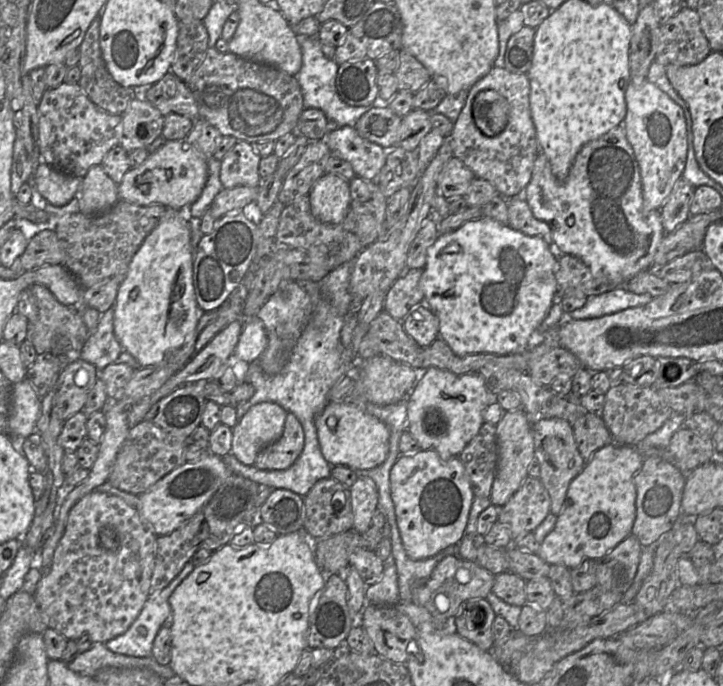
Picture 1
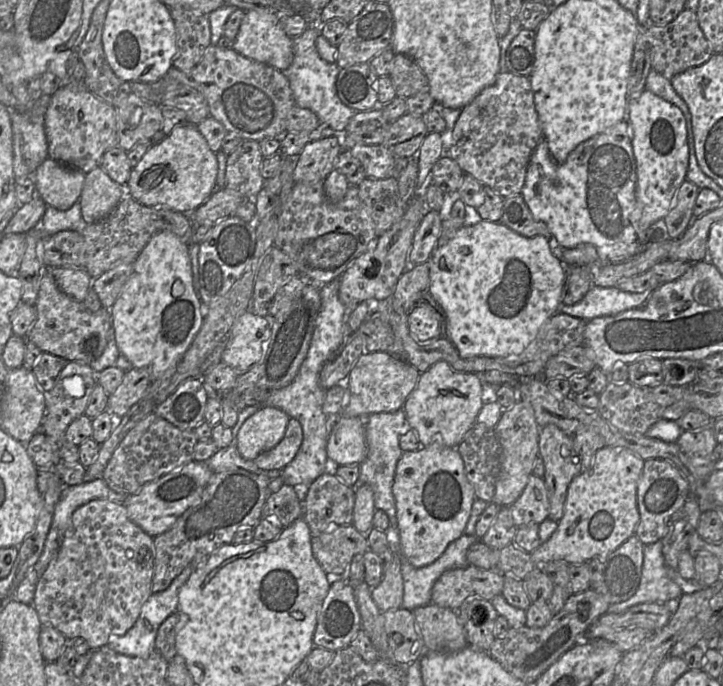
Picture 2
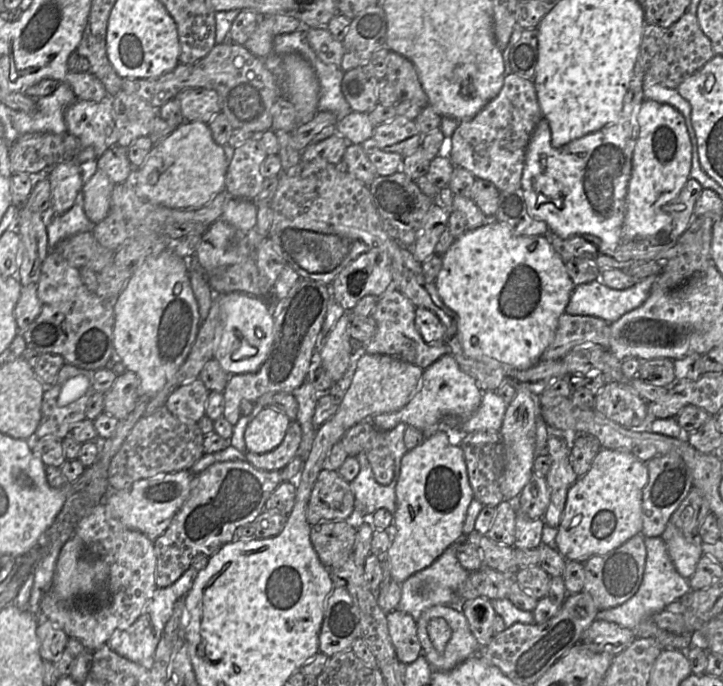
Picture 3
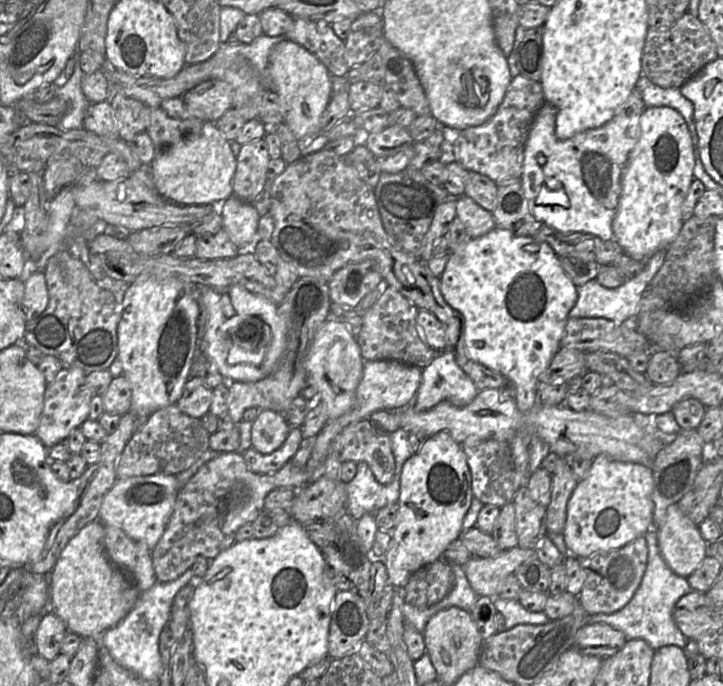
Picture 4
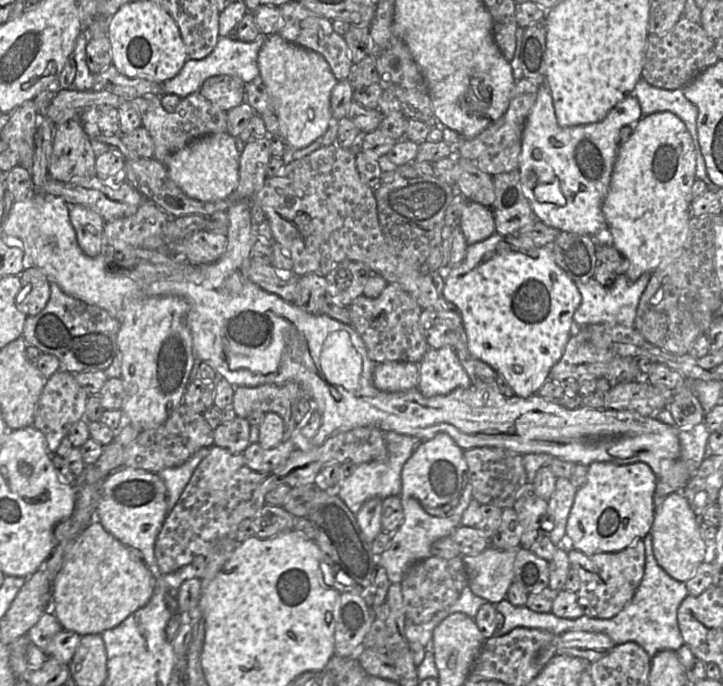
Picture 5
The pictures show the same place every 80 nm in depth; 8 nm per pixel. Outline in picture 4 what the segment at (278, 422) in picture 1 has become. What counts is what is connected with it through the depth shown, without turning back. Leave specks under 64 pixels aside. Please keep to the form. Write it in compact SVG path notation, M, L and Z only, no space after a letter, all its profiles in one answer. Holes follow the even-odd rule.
M261 410L252 423L251 445L261 454L270 454L282 446L291 427L285 415Z

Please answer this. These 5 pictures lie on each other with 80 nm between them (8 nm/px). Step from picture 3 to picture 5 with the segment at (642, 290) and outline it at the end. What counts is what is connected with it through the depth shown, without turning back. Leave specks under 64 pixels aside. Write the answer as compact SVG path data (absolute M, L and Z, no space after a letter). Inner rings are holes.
M645 273L632 282L625 274L619 275L611 286L602 286L593 277L585 282L575 282L582 297L581 304L573 315L575 325L608 323L634 327L639 300L650 280L650 276L651 273Z

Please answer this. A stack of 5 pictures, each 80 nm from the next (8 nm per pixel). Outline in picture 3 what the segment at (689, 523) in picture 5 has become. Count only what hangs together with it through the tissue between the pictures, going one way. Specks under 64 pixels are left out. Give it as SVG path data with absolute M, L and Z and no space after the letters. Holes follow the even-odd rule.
M670 520L661 537L666 543L667 551L678 573L689 579L703 555L701 538L687 539Z

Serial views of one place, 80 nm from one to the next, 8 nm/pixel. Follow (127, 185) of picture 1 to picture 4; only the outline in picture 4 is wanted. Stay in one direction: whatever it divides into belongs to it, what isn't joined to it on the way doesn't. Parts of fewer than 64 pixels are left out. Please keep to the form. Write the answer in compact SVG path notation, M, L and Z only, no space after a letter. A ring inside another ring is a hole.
M205 121L199 133L189 133L177 143L157 151L149 165L158 193L178 205L220 205L233 195L237 159L214 122Z

